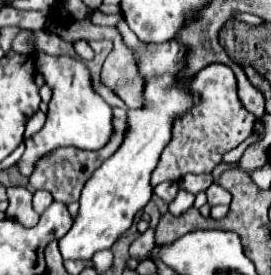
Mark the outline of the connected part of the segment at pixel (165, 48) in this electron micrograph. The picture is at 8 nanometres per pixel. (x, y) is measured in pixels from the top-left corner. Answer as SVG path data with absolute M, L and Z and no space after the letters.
M120 21L116 25L126 41L126 45L130 49L136 51L136 55L140 57L140 73L144 75L146 79L146 89L144 89L144 101L146 101L146 107L140 109L140 111L128 111L128 133L126 133L126 139L124 143L120 145L120 149L110 157L106 159L96 171L94 175L86 181L84 189L82 189L82 195L80 195L80 209L78 209L78 215L74 219L74 225L72 229L58 241L58 247L60 247L60 253L64 259L92 259L96 251L102 251L102 249L110 249L114 245L114 241L126 231L130 229L134 217L138 211L142 211L146 207L146 203L150 201L152 197L152 185L150 185L150 173L154 171L158 159L160 159L160 153L164 149L164 145L168 145L170 141L170 127L172 127L172 121L186 113L192 105L196 105L196 95L192 95L188 89L184 89L184 81L188 79L180 79L180 81L174 81L174 77L178 75L180 69L184 69L186 65L186 49L184 45L180 45L178 41L164 41L160 45L154 45L154 43L144 43L140 41L132 31L130 27L126 25L126 21Z

